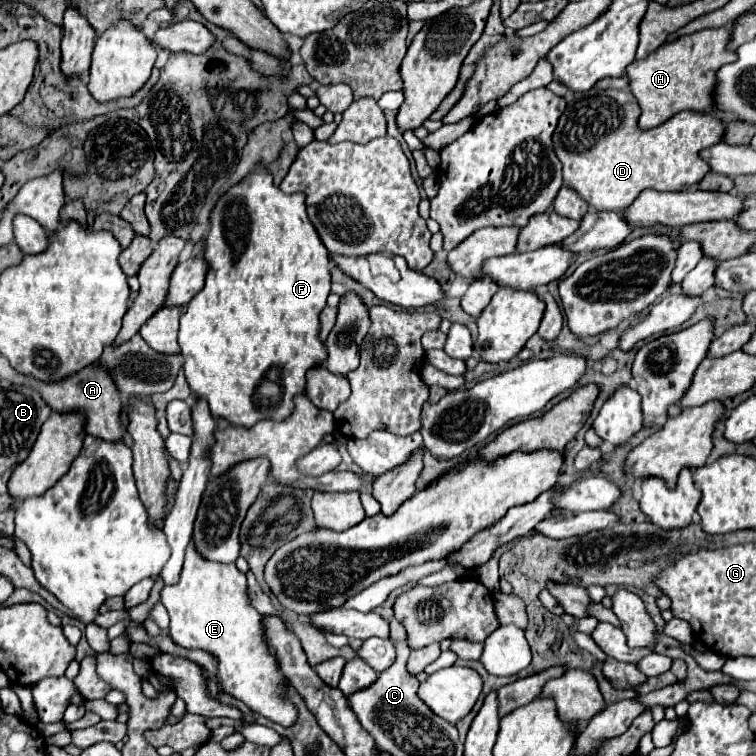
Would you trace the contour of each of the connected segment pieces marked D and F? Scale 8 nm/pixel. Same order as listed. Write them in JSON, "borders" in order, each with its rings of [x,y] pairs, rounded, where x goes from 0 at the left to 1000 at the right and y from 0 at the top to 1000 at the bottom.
{"borders":[[[[783,116],[775,122],[759,122],[751,130],[751,140],[741,153],[738,169],[730,180],[733,201],[746,217],[746,243],[759,249],[780,272],[788,278],[825,278],[839,262],[854,251],[910,251],[915,243],[926,241],[939,220],[926,209],[926,198],[939,196],[958,183],[958,161],[944,151],[931,148],[897,148],[884,161],[862,169],[844,169],[847,140],[839,124],[831,119],[791,119]]],[[[349,222],[331,228],[328,241],[307,246],[296,259],[291,259],[286,275],[280,278],[270,341],[278,349],[272,376],[251,397],[251,402],[246,405],[246,413],[238,418],[238,442],[235,442],[241,471],[246,474],[243,495],[246,495],[254,524],[270,526],[275,532],[283,553],[296,553],[307,563],[333,566],[344,556],[376,556],[376,553],[381,553],[389,542],[389,524],[399,521],[405,513],[405,492],[426,484],[426,479],[434,474],[431,458],[426,455],[421,439],[423,439],[423,413],[431,405],[431,394],[437,389],[437,341],[434,341],[434,331],[423,320],[415,299],[410,296],[410,291],[405,286],[402,257],[376,257],[370,249],[365,249],[360,243],[360,233]]]]}

